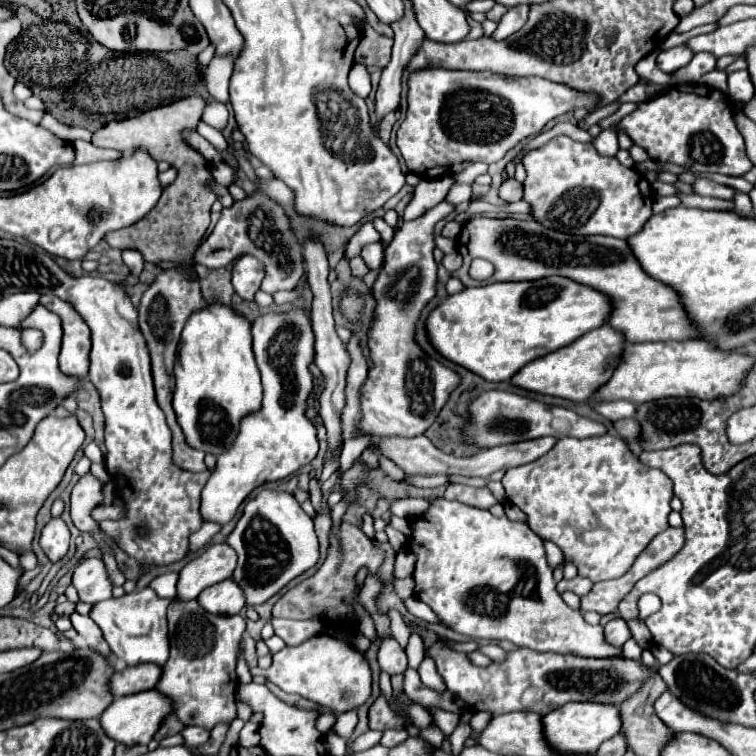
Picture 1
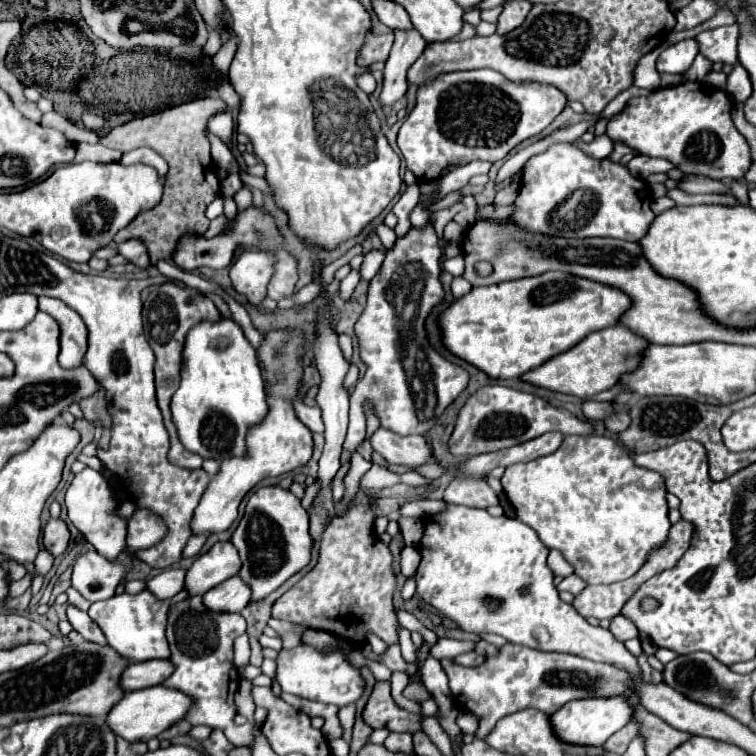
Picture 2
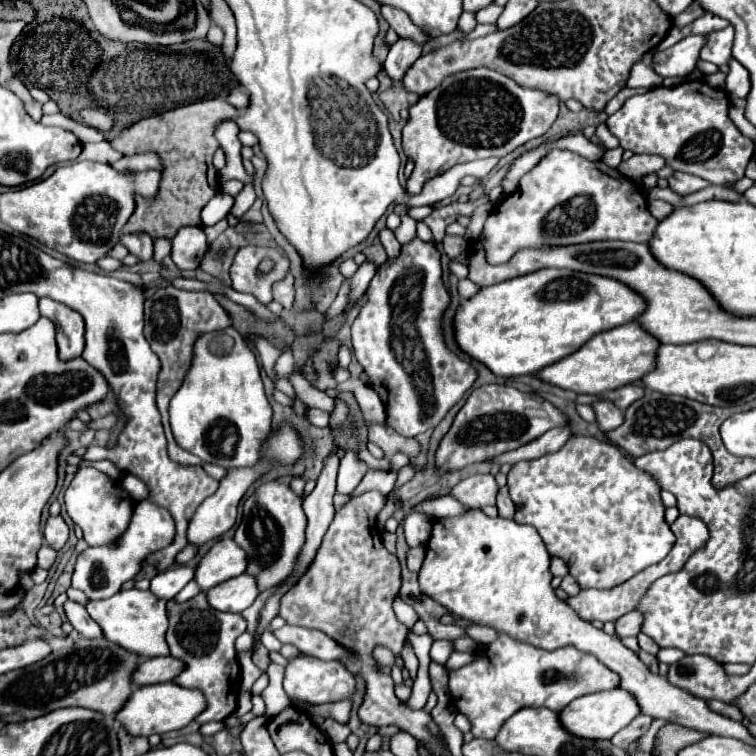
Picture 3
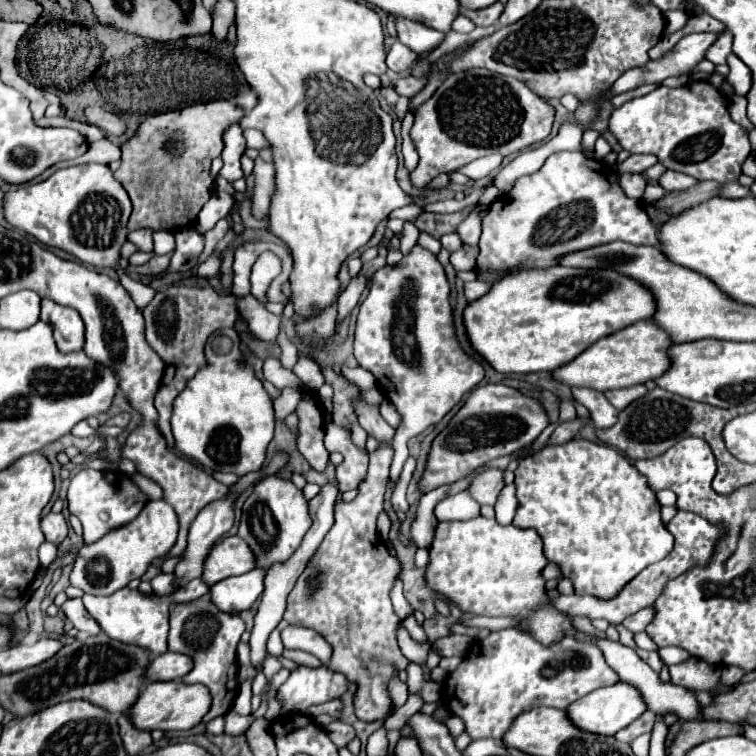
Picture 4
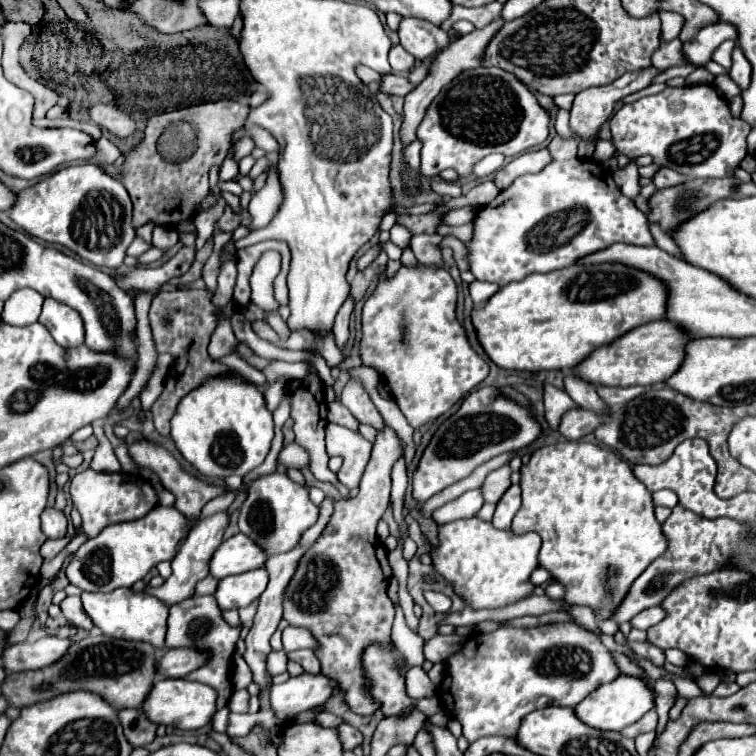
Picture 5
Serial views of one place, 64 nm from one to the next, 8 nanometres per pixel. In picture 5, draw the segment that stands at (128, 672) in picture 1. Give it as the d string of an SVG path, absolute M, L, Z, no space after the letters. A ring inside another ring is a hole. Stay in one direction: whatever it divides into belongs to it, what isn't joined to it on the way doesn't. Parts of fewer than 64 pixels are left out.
M168 650L160 660L158 660L158 674L162 676L170 676L170 678L184 678L186 674L190 674L192 670L200 668L206 662L204 654L200 654L198 650Z

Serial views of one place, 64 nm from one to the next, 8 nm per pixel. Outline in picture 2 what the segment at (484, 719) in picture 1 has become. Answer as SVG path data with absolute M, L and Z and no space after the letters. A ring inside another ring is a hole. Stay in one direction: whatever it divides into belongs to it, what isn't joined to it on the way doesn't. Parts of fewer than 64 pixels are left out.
M462 710L462 712L458 714L458 718L456 718L456 724L460 726L460 730L462 730L464 734L474 736L474 734L476 734L476 726L478 726L478 718L472 716L472 714L468 714L466 710Z

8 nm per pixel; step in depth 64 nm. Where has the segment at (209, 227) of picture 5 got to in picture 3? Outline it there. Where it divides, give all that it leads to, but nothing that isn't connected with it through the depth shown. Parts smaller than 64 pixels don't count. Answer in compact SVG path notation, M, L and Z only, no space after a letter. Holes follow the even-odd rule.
M218 192L202 210L202 222L204 226L212 226L214 222L222 220L226 216L226 212L232 208L234 204L234 198L224 194L224 192Z

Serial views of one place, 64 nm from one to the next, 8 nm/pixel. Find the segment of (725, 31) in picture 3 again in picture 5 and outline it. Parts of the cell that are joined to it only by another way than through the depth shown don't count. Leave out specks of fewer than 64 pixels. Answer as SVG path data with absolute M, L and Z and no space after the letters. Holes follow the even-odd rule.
M734 40L722 42L722 44L716 48L716 52L712 54L712 60L714 60L714 62L718 62L718 64L722 64L724 68L730 68L730 54L732 54L734 46L736 46L736 42L734 42Z

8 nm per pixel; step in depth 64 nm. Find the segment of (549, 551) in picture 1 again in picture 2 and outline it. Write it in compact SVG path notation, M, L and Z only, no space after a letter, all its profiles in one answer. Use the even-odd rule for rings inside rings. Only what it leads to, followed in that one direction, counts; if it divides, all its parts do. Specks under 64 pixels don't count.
M550 550L550 554L548 554L548 566L550 566L550 570L554 572L554 574L558 574L558 576L570 576L570 574L574 574L574 570L572 570L572 566L564 560L564 556L558 552L558 550Z

